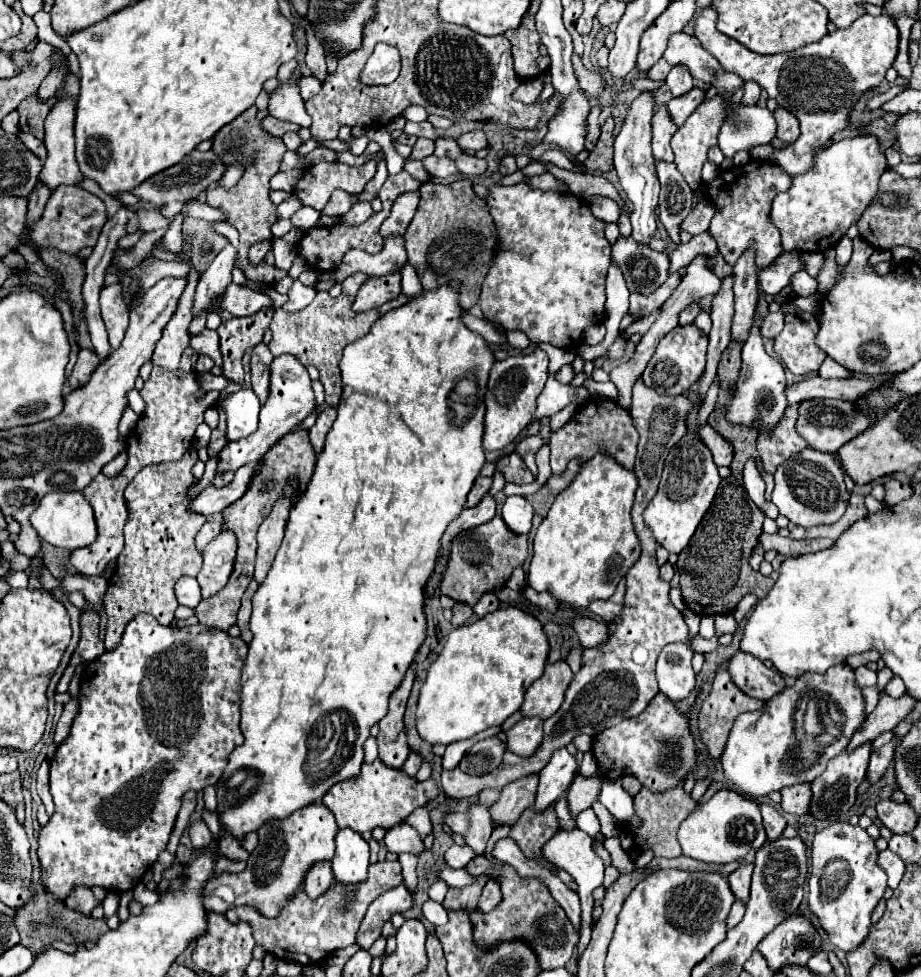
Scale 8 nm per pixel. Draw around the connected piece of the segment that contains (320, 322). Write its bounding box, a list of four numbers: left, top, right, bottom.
[269,272,381,406]

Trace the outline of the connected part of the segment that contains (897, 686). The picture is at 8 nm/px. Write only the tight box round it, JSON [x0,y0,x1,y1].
[883,676,905,698]

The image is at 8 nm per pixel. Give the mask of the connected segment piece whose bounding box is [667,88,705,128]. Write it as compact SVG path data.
M693 88L691 92L687 92L685 96L679 96L679 98L673 98L669 104L667 104L667 110L669 110L669 116L673 120L675 126L683 126L685 120L693 114L693 110L701 104L705 92L699 90L699 88Z

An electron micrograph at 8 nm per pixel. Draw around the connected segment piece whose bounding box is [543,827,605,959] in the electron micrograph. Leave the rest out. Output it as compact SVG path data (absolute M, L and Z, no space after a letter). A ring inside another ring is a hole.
M574 828L571 831L559 830L557 832L557 836L551 840L551 842L547 842L545 844L545 856L549 858L549 860L553 860L559 868L563 868L565 872L569 872L573 878L575 878L575 882L577 882L577 886L579 886L579 898L581 898L581 920L583 920L583 924L581 924L580 930L580 940L577 945L577 958L579 959L582 953L585 950L585 946L589 944L589 940L591 940L591 920L593 920L593 916L591 916L591 912L593 912L593 890L597 888L597 886L601 886L603 884L603 870L605 870L605 864L603 864L603 860L593 852L593 846L591 846L591 836L589 834L583 832L579 828Z

